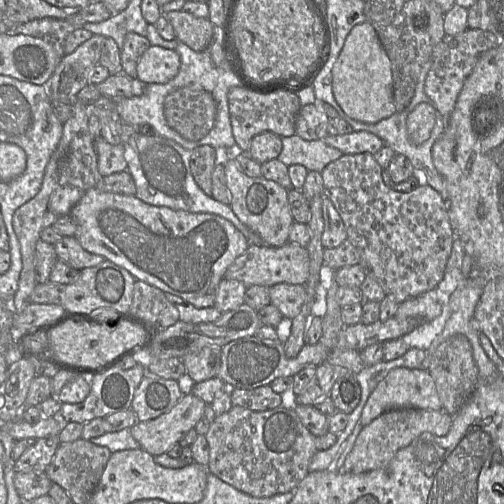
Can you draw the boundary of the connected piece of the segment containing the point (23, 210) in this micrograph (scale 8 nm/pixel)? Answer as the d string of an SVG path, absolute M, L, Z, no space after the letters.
M75 101L72 115L63 124L63 135L57 149L48 162L40 191L13 215L13 228L20 243L22 270L18 281L18 289L9 301L14 312L21 312L29 304L29 297L37 285L35 278L35 250L40 240L40 233L51 227L58 219L68 216L72 208L91 188L96 187L101 178L93 138L89 131L90 107Z

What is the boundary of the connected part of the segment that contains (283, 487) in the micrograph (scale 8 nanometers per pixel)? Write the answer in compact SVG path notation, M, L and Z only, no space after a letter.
M290 400L265 411L252 411L241 406L233 406L228 412L216 416L205 437L210 449L208 472L254 497L269 497L294 491L309 473L309 463L317 452L316 436L303 425Z

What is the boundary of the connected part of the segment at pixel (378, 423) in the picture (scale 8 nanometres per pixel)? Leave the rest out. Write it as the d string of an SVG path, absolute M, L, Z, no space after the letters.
M393 409L384 412L367 426L363 427L356 442L346 456L343 472L360 474L385 468L389 465L398 450L408 446L423 433L445 436L452 425L453 416L442 410Z

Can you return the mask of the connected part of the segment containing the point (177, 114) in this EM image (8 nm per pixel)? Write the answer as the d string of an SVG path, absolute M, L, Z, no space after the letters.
M188 85L166 96L164 116L169 127L183 138L198 141L214 126L216 102L200 85Z

